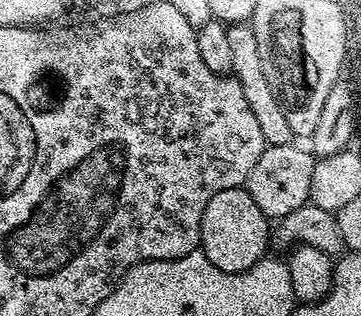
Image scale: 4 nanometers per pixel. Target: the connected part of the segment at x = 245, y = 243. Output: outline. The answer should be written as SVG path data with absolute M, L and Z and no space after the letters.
M247 188L218 191L202 211L199 248L223 273L241 273L254 267L269 252L270 218L250 199Z

